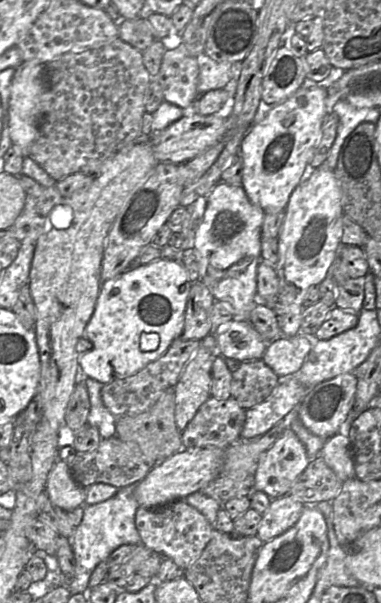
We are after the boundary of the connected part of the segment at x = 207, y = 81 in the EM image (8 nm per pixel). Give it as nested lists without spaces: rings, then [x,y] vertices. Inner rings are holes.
[[[202,57],[198,79],[199,96],[211,90],[224,88],[230,80],[238,81],[241,70],[241,62],[218,62]]]

